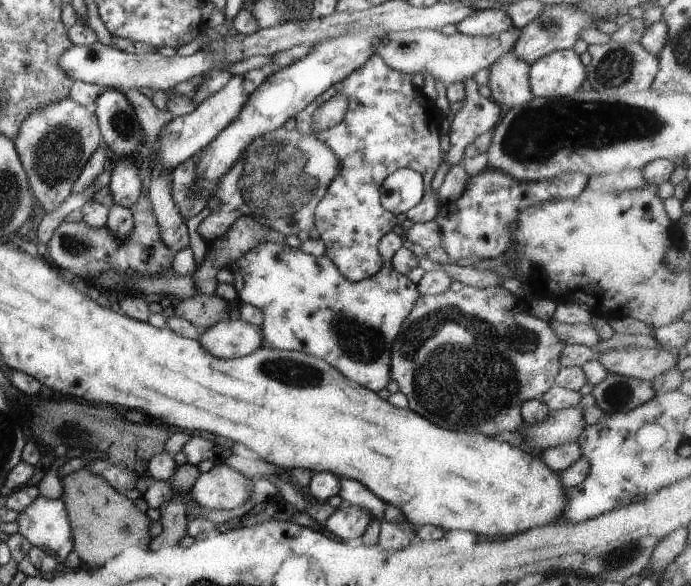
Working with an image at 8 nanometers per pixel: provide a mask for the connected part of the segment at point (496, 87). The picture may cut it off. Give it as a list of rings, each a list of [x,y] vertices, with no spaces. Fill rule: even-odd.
[[[513,49],[501,54],[488,68],[491,96],[505,110],[530,102],[530,99],[535,97],[529,83],[529,64],[524,62]]]

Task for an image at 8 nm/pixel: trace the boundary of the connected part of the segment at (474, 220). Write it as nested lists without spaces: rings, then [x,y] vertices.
[[[485,168],[483,172],[468,179],[458,200],[441,203],[434,220],[441,231],[442,248],[448,253],[451,262],[462,258],[502,258],[511,243],[509,224],[521,210],[550,199],[578,196],[588,181],[585,174],[563,172],[546,180],[520,182],[504,171]]]

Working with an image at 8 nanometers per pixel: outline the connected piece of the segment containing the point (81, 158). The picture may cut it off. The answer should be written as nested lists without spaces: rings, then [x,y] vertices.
[[[68,98],[30,113],[14,141],[35,198],[51,213],[72,193],[74,181],[102,144],[103,136],[93,109]]]

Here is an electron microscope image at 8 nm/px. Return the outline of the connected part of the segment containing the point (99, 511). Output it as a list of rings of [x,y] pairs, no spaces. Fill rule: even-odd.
[[[84,468],[60,477],[60,481],[64,490],[61,499],[65,502],[73,532],[73,550],[78,552],[86,568],[104,566],[130,547],[149,548],[153,538],[149,531],[151,519],[136,507],[135,501],[112,488],[104,477]]]

